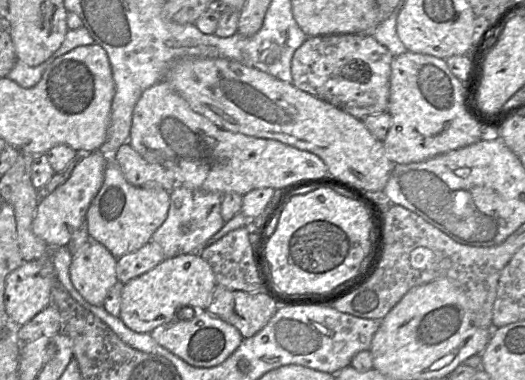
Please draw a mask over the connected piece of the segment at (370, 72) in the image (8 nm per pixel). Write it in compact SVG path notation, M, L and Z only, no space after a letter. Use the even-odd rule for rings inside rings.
M371 34L308 37L291 60L292 84L350 115L363 119L388 111L391 62L394 56Z

